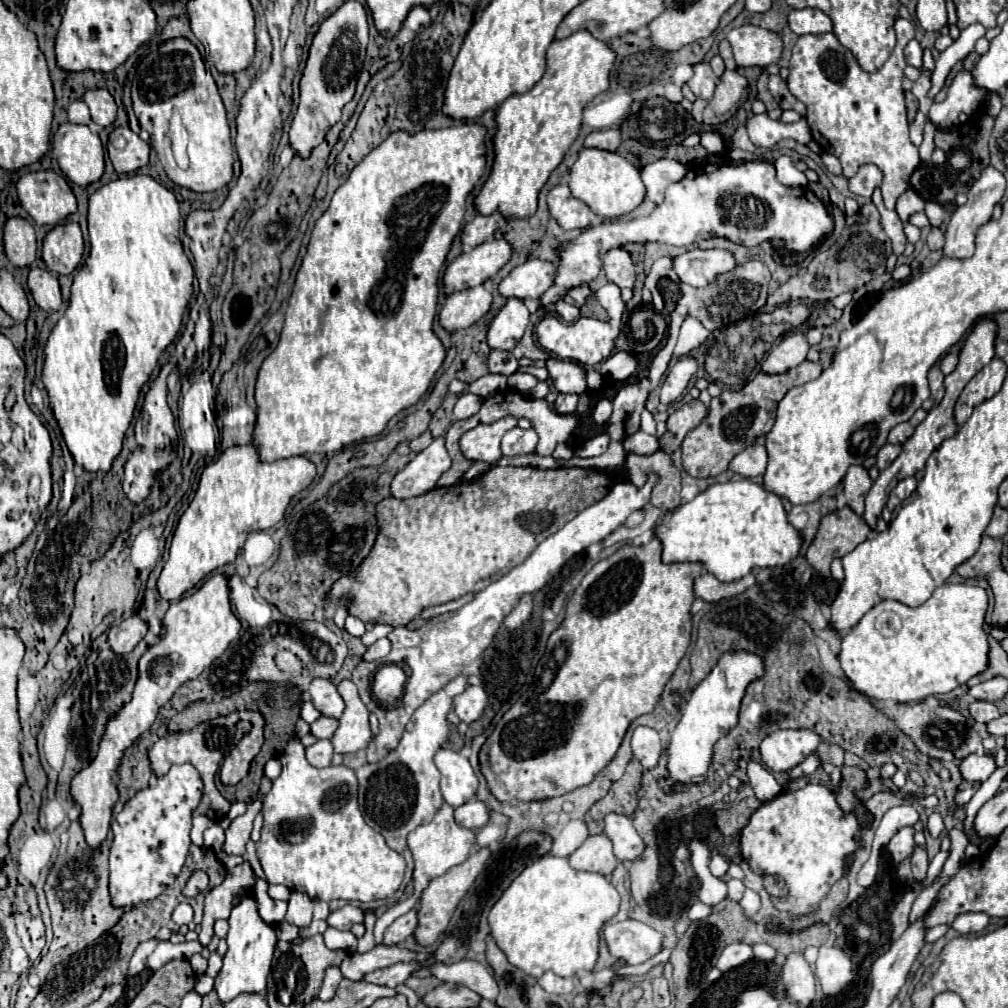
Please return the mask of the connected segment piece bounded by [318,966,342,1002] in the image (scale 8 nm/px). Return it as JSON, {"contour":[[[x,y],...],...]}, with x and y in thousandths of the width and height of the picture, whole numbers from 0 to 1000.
{"contour":[[[327,958],[327,960],[323,962],[321,976],[319,976],[319,980],[317,980],[315,990],[321,992],[321,994],[327,992],[327,990],[331,990],[331,984],[333,984],[333,980],[335,980],[337,974],[339,974],[339,964],[337,964],[337,960],[335,960],[335,958]]]}

